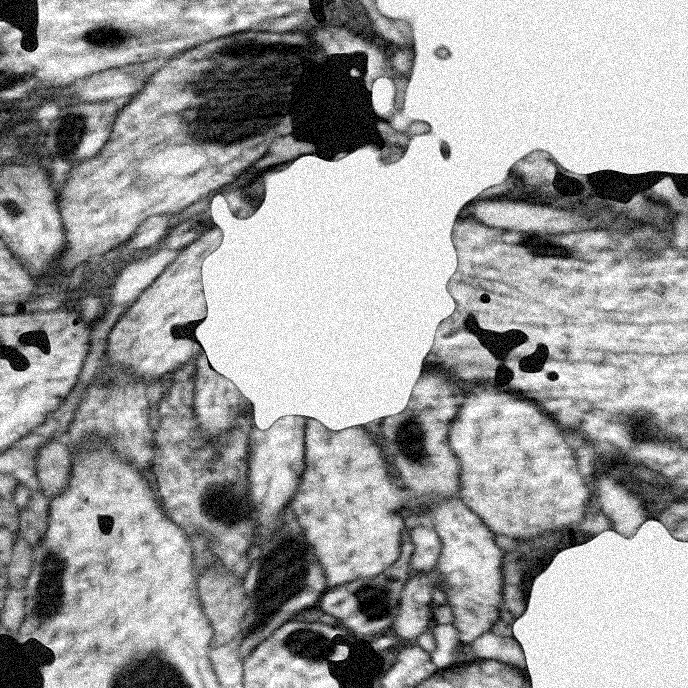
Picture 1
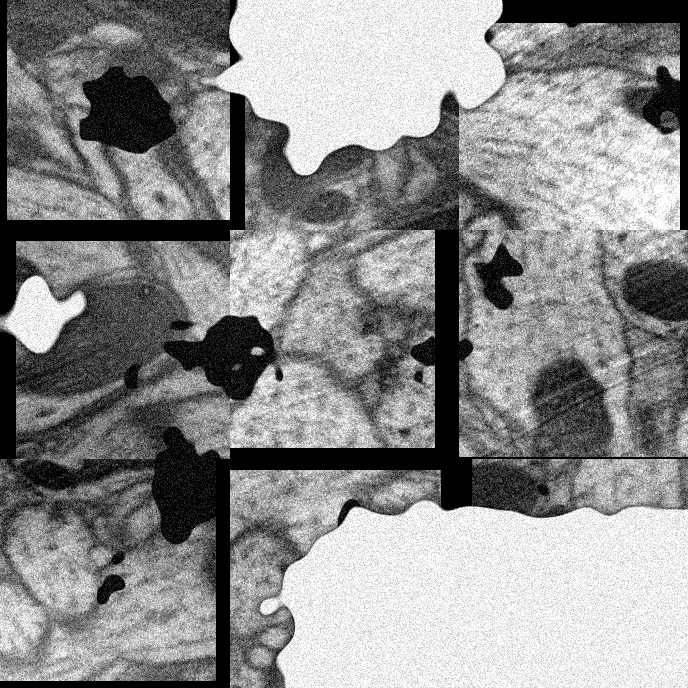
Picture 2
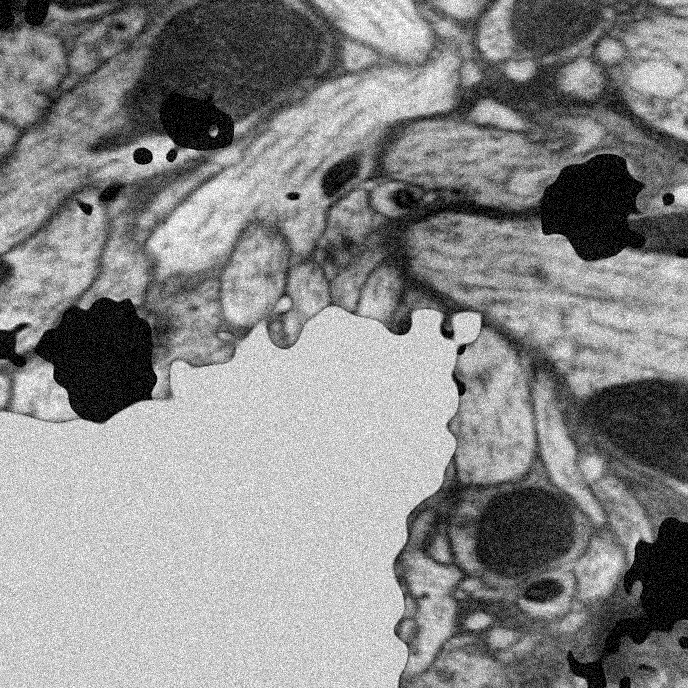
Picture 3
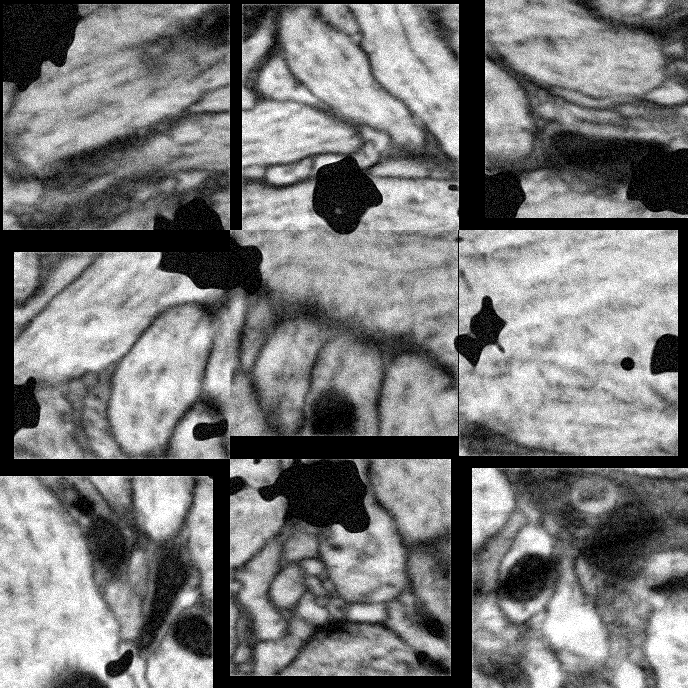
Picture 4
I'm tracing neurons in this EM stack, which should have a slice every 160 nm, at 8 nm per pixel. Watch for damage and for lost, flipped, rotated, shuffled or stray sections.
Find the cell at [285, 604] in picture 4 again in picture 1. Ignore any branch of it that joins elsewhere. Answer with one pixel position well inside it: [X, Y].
[417, 600]

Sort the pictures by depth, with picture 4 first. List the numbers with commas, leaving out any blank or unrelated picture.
4, 1, 2, 3

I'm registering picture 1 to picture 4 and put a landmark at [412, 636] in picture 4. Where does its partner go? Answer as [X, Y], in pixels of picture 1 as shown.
[512, 674]

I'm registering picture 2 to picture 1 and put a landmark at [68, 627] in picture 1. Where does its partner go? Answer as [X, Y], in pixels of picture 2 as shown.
[498, 344]

